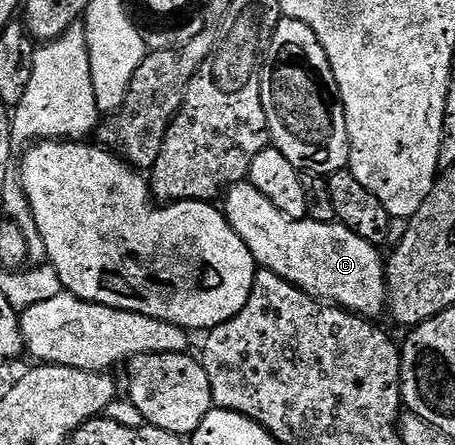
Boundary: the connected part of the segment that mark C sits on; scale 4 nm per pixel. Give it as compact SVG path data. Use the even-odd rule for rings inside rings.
M245 180L227 187L223 195L222 209L228 217L228 222L242 236L246 248L254 256L257 267L274 272L282 276L288 282L292 282L300 290L304 290L311 298L323 300L325 303L338 306L342 310L360 315L369 320L379 319L379 314L385 313L388 304L388 276L386 273L386 258L379 254L377 243L362 240L350 228L346 228L339 221L314 222L311 220L297 220L287 218L258 188L254 188L251 182Z

